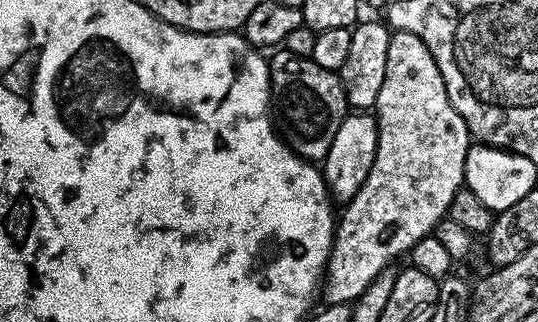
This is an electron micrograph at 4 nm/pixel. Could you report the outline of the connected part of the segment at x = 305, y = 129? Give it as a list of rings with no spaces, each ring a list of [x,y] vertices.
[[[285,49],[270,56],[271,68],[271,105],[277,130],[291,150],[308,161],[321,161],[341,129],[341,121],[349,113],[343,81],[336,72],[321,69],[314,61],[297,57]]]

